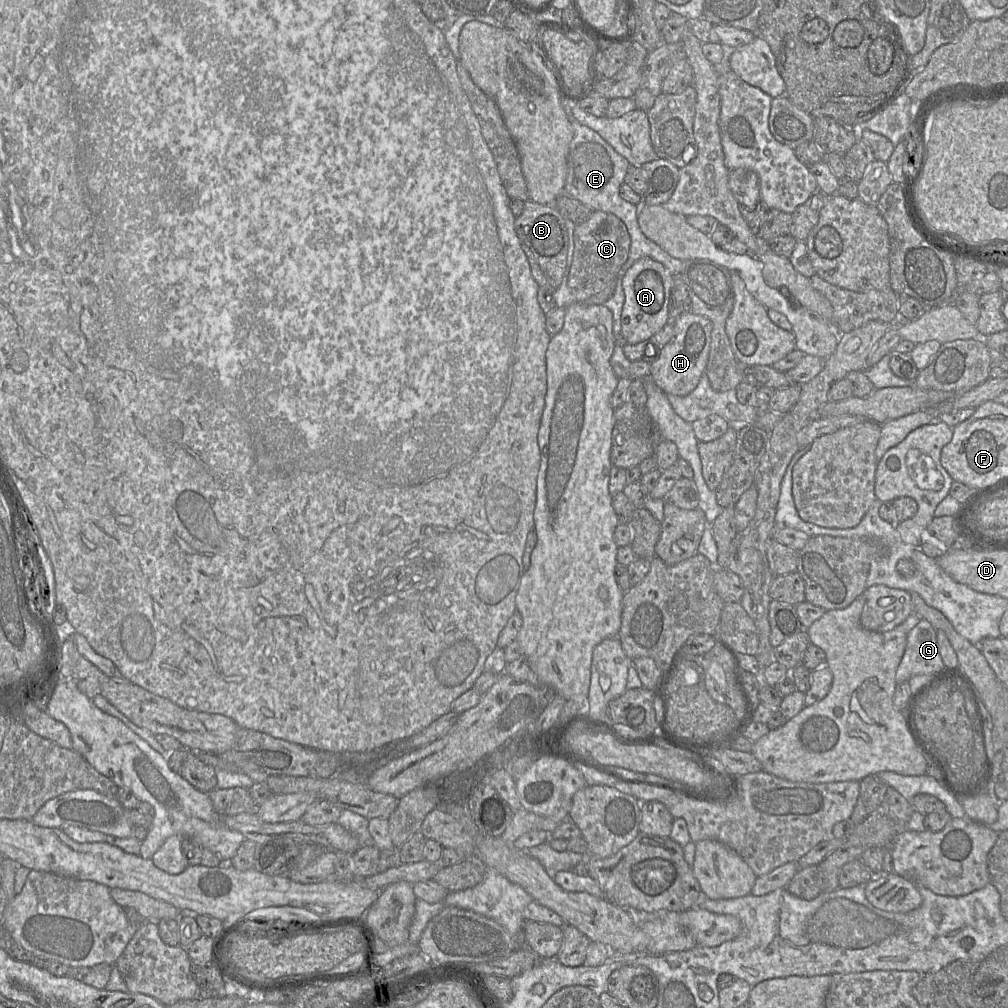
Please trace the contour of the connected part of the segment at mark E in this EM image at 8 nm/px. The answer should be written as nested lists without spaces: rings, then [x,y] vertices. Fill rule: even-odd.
[[[569,112],[569,121],[574,130],[574,136],[569,145],[567,156],[567,176],[564,184],[564,194],[571,196],[589,207],[592,211],[612,213],[624,222],[630,235],[631,245],[627,261],[620,269],[612,296],[603,304],[612,312],[613,334],[621,333],[621,314],[625,301],[621,285],[623,274],[640,258],[649,257],[665,266],[674,275],[681,273],[684,261],[670,256],[665,250],[641,231],[638,224],[639,205],[634,205],[620,196],[620,187],[630,163],[619,155],[597,132],[579,123]]]

